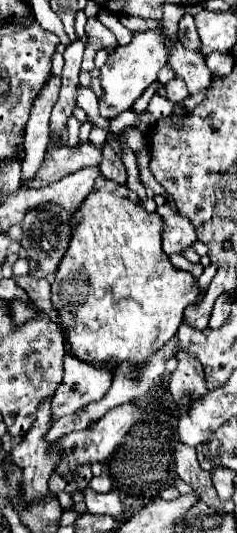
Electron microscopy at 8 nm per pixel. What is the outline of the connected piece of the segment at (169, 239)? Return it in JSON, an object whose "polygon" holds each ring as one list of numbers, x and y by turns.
{"polygon":[[164,203,156,211,164,219,164,233,162,233,162,247,166,255,184,253,192,243,196,241,196,231,192,229,192,223,188,223,186,217,178,215,176,207,172,203]]}

